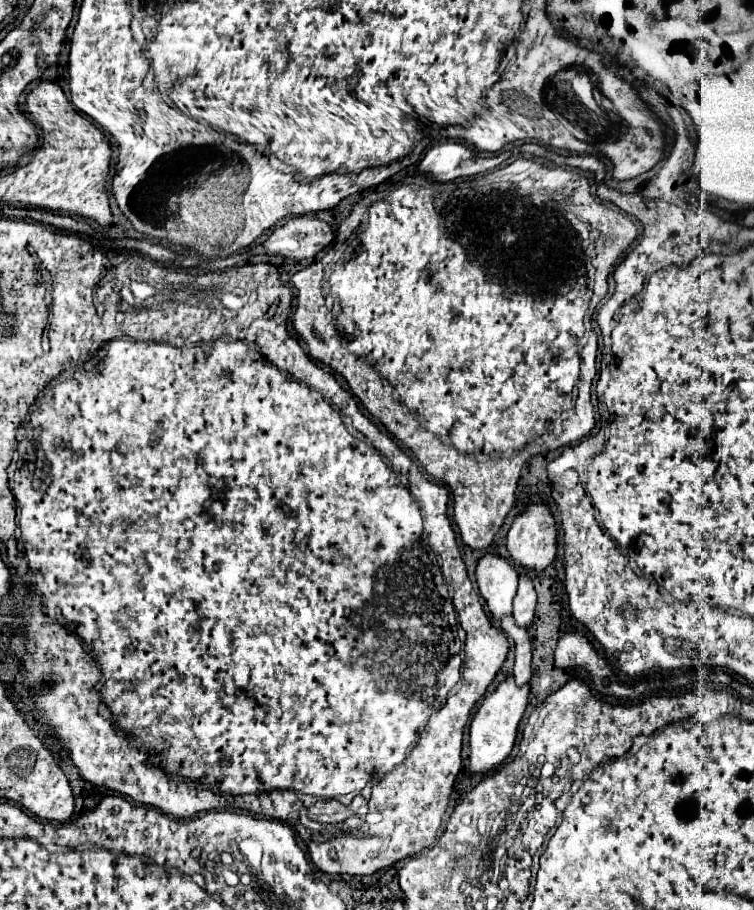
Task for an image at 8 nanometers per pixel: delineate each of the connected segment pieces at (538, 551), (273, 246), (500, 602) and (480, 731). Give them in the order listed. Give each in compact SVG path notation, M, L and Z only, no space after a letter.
M528 504L508 532L508 552L514 562L544 570L556 558L556 522L546 504Z
M296 216L276 228L264 244L249 250L249 255L278 254L284 258L314 258L334 240L334 230L318 218Z
M486 554L476 566L476 582L494 618L500 620L506 614L512 614L518 574L508 560L498 554Z
M508 676L498 684L498 688L482 700L480 708L476 710L472 722L470 722L470 772L472 774L486 774L494 768L498 768L512 752L518 724L524 716L524 710L528 706L528 694L530 694L530 684L516 686L514 676Z

